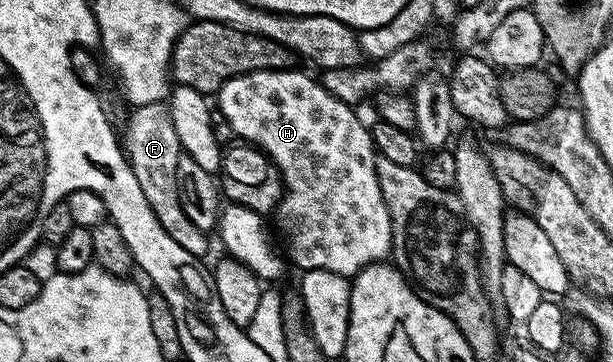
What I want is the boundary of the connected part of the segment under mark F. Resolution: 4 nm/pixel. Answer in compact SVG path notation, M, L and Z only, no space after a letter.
M144 101L140 108L128 119L128 128L122 131L122 146L132 169L132 179L142 185L142 193L146 193L146 201L150 201L150 209L154 209L154 217L158 217L158 225L186 249L186 253L203 257L208 251L209 236L198 225L186 217L182 205L178 202L178 161L182 157L178 133L174 133L174 121L170 117L167 106L160 101Z

